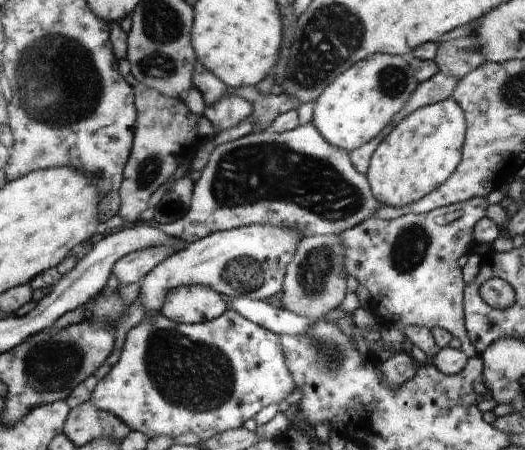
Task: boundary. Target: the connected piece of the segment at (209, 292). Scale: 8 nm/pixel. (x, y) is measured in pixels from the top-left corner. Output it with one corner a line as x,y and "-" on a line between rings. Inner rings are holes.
194,284
171,289
159,311
175,322
199,324
222,316
226,303
216,290

